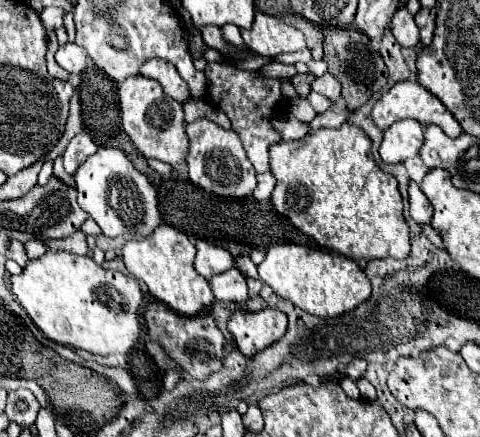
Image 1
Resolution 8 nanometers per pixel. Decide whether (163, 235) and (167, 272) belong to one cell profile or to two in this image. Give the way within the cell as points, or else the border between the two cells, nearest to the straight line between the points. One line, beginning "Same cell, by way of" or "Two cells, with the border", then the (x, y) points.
Same cell, by way of (166, 272)

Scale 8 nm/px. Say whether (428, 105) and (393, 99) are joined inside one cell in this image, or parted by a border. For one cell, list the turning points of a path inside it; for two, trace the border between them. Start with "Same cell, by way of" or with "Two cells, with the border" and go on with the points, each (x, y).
Same cell, by way of (419, 106), (402, 102)

